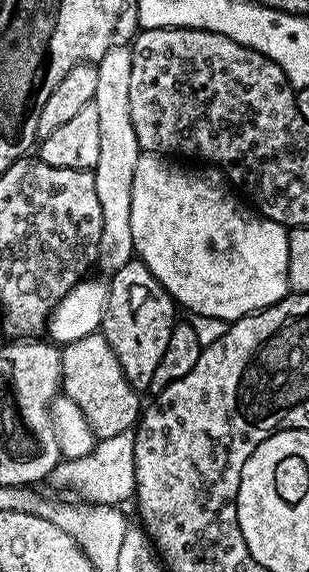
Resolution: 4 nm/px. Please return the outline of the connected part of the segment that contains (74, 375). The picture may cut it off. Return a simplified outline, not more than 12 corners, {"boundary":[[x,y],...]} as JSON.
{"boundary":[[100,330],[61,348],[61,392],[101,440],[143,412]]}

